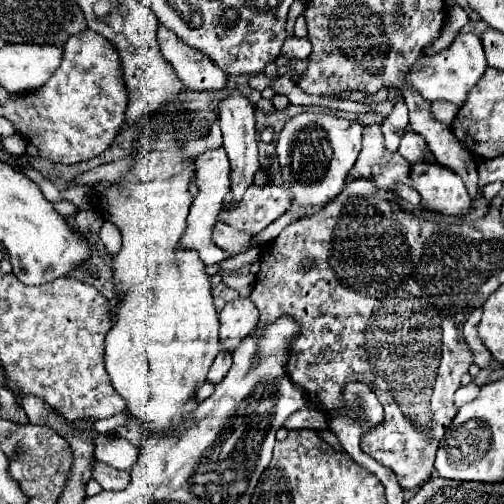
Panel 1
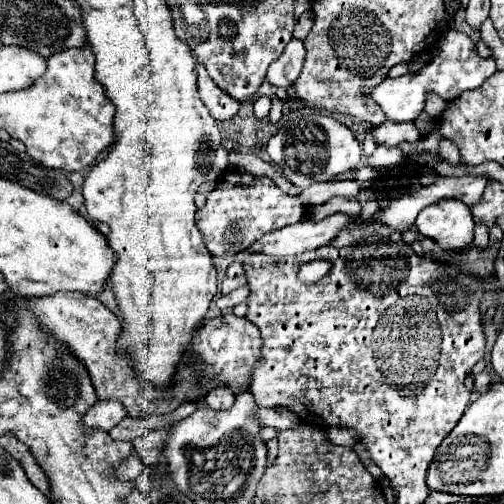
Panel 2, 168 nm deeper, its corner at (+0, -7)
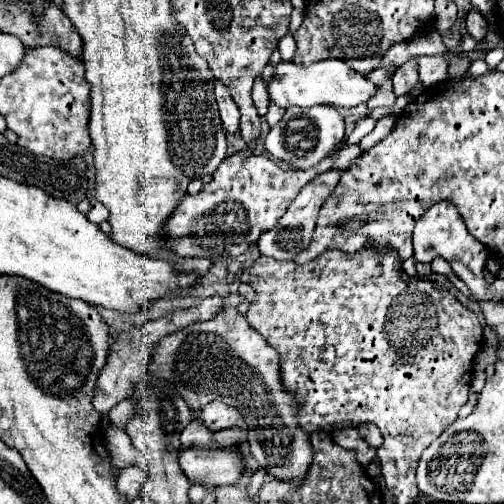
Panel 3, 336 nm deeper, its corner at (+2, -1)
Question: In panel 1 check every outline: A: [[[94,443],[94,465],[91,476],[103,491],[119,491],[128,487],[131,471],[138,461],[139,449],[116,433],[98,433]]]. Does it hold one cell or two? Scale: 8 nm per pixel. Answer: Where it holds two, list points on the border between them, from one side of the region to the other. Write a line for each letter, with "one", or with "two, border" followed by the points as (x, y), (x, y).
A: two, border (95, 461), (101, 460), (110, 466), (130, 473)

